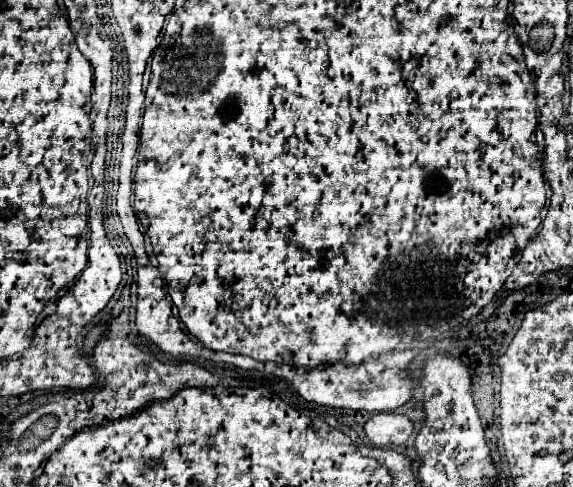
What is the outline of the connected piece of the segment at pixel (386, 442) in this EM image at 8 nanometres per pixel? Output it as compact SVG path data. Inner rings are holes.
M377 413L365 423L365 433L375 447L395 447L411 437L413 423L405 415Z

